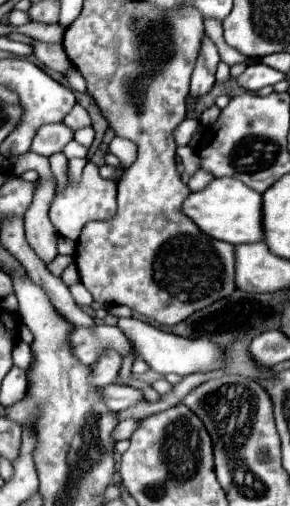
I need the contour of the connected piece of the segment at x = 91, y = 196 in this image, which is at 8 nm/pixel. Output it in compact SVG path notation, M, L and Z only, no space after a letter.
M89 162L85 168L83 168L83 174L81 174L81 180L79 184L71 184L69 182L69 176L67 176L67 184L65 188L55 196L53 204L51 204L51 210L49 210L49 218L53 222L53 226L57 228L57 232L63 236L63 238L69 238L69 240L75 240L79 238L81 234L81 228L87 224L87 222L93 222L93 220L109 220L115 216L117 212L117 184L113 180L105 180L99 176L99 168Z

